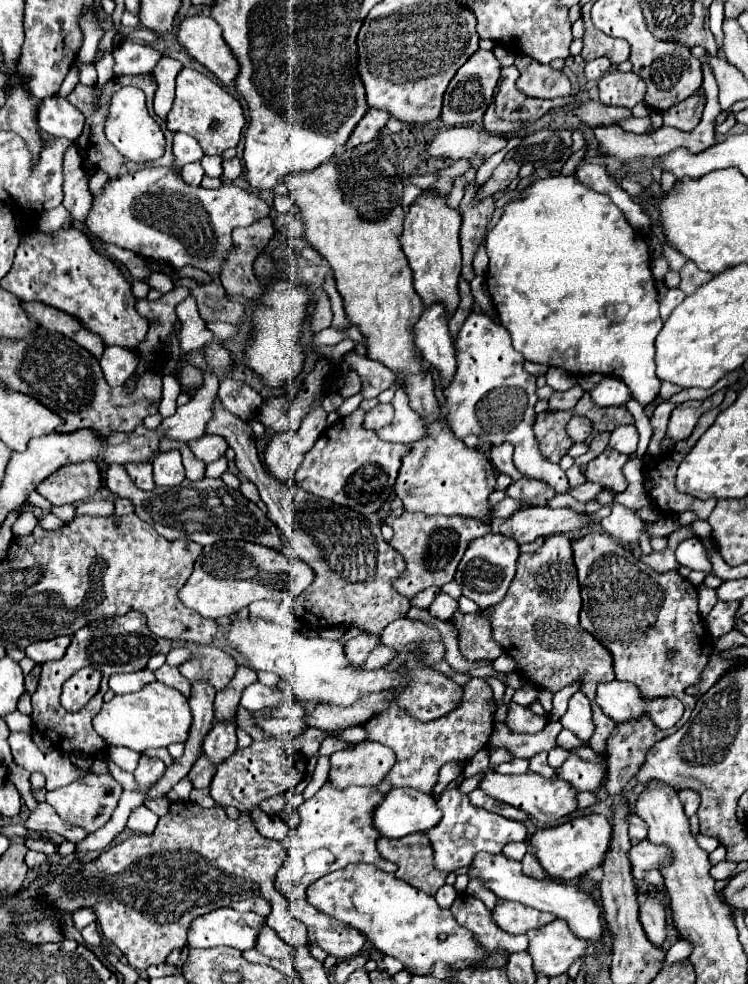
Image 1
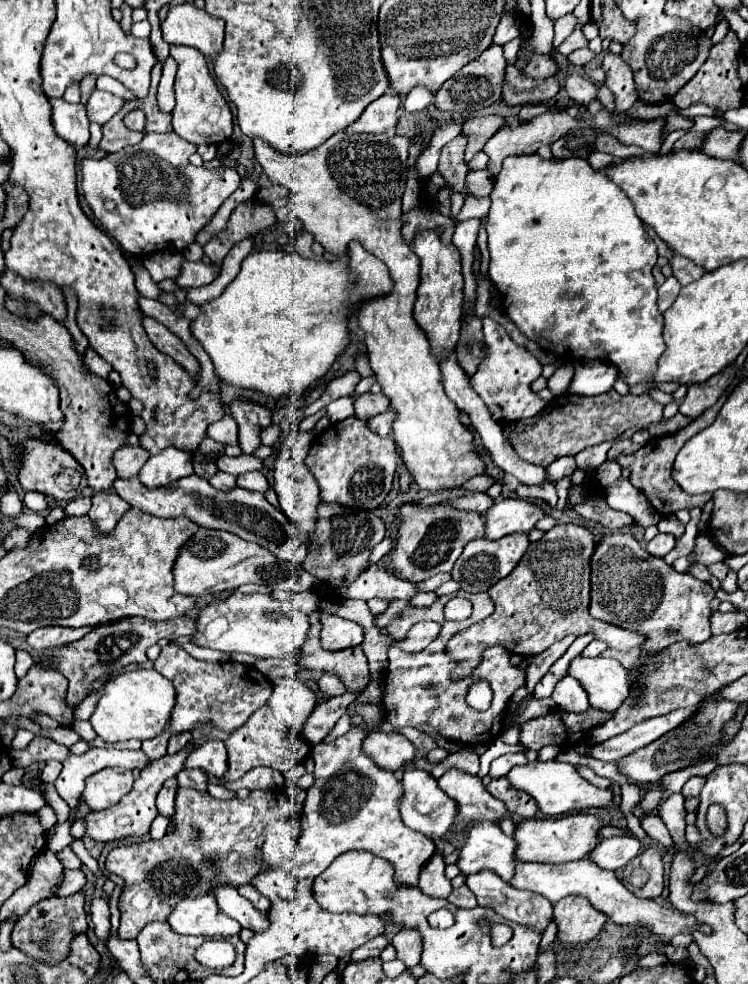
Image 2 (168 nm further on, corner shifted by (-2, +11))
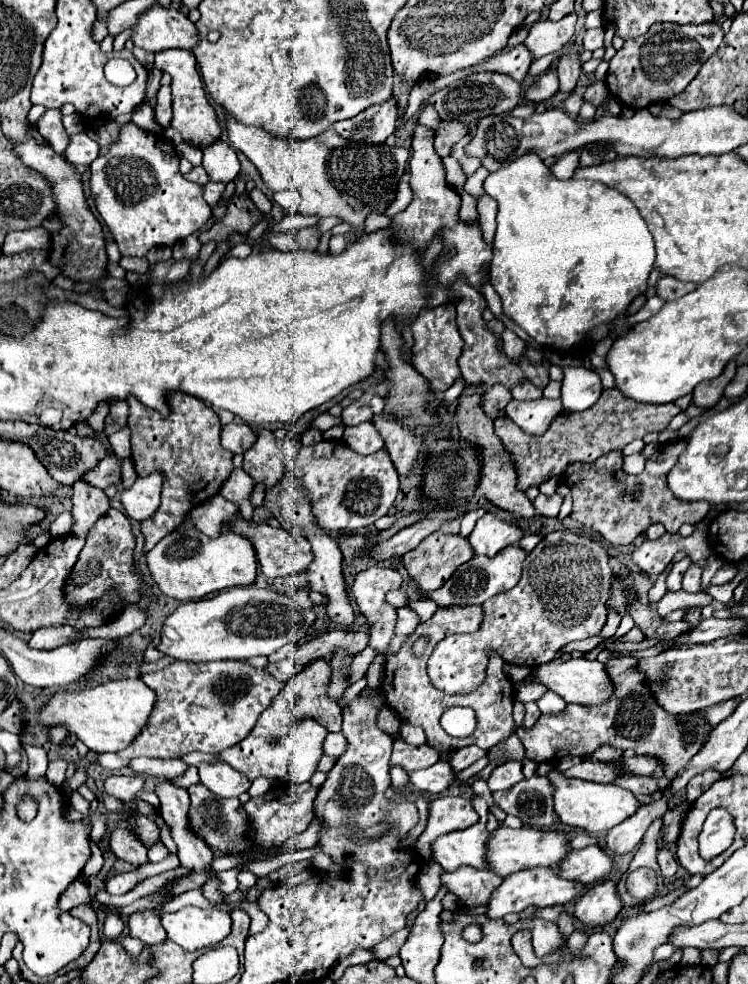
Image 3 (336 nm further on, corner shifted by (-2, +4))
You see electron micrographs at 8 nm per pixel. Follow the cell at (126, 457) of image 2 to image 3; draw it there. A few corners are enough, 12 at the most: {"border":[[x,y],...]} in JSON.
{"border":[[103,458],[85,480],[97,488],[121,484],[123,458]]}

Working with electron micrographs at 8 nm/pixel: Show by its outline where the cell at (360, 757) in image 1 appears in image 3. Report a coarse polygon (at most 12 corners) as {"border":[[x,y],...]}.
{"border":[[393,742],[391,766],[405,772],[429,768],[439,760],[433,746]]}

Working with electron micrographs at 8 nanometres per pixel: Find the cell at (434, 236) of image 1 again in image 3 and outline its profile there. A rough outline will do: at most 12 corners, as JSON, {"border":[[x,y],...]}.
{"border":[[455,304],[411,322],[413,366],[431,390],[461,376]]}

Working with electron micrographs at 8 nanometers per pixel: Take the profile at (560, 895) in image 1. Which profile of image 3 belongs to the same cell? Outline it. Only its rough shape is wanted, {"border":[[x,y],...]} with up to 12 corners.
{"border":[[476,793],[479,822],[435,842],[433,858],[447,872],[487,868],[488,806]]}

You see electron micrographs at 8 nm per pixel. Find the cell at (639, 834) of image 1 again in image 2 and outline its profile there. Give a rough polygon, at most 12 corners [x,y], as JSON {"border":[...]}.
{"border":[[655,815],[641,817],[641,827],[665,851],[673,847],[671,835]]}

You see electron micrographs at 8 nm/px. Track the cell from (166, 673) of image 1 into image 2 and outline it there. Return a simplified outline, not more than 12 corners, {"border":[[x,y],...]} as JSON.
{"border":[[175,643],[153,667],[175,685],[167,729],[143,751],[199,723],[233,733],[273,693],[255,667],[193,659]]}

